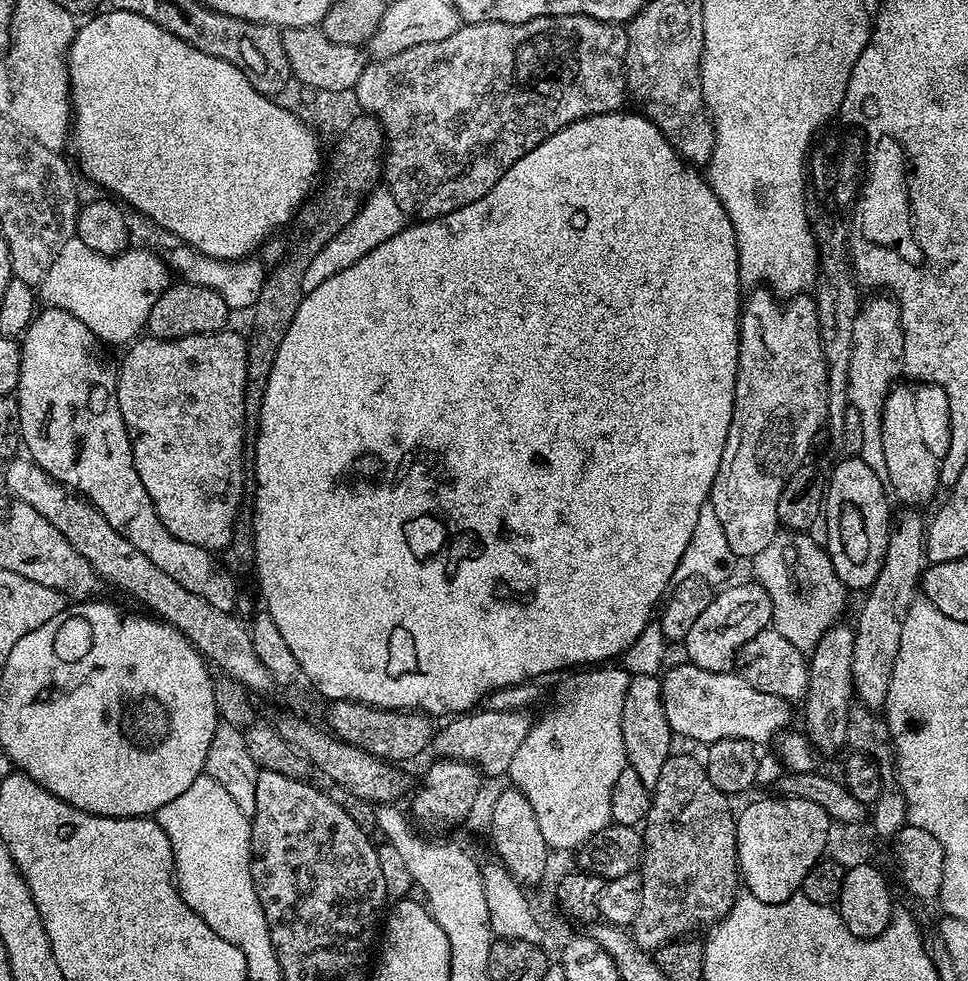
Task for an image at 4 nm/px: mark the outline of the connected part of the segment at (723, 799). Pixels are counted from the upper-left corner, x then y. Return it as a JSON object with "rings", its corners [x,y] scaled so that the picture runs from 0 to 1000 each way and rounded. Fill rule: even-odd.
{"rings":[[[691,771],[671,810],[674,821],[663,841],[665,871],[659,886],[663,895],[663,924],[651,944],[653,955],[666,968],[680,967],[694,958],[714,955],[722,946],[731,948],[743,942],[756,926],[767,901],[760,879],[760,832],[752,825],[753,812],[733,797],[722,774]]]}

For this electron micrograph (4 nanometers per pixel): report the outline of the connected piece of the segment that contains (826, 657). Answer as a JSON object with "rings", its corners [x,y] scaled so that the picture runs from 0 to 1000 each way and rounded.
{"rings":[[[872,634],[865,635],[838,662],[835,676],[835,704],[829,713],[831,719],[830,745],[836,758],[848,772],[860,771],[876,754],[876,721],[882,718],[880,676],[882,675],[883,643]]]}

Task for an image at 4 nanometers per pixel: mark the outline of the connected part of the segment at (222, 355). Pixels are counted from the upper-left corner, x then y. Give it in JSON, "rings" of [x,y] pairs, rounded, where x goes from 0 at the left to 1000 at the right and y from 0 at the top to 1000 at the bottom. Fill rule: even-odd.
{"rings":[[[241,336],[200,340],[183,347],[145,345],[131,356],[128,368],[123,368],[120,381],[122,414],[132,444],[136,448],[136,466],[147,487],[167,536],[196,552],[196,557],[212,559],[220,565],[235,559],[244,535],[252,502],[252,394],[256,348]]]}

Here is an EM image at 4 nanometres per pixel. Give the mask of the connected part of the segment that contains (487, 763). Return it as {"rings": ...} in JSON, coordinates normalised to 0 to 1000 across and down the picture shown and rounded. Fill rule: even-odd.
{"rings":[[[488,724],[482,728],[472,729],[464,733],[459,743],[451,745],[446,751],[445,766],[451,772],[461,775],[476,775],[490,779],[501,792],[518,791],[524,788],[527,777],[531,777],[531,769],[535,769],[535,760],[543,756],[543,748],[550,743],[551,731],[544,730],[541,724]]]}

